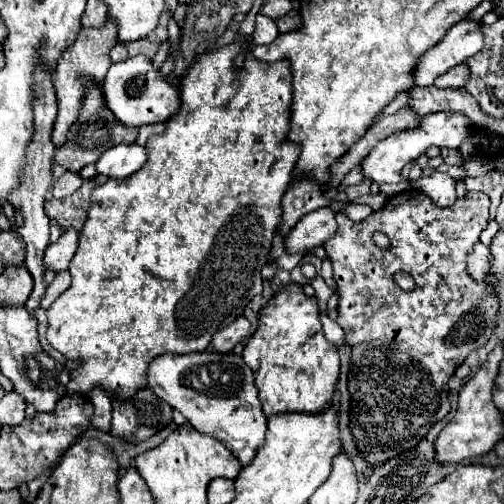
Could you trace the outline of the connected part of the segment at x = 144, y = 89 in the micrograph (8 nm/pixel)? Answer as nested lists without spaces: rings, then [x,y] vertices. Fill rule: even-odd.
[[[145,56],[127,58],[123,62],[111,64],[103,86],[103,102],[113,112],[113,116],[129,126],[129,128],[141,128],[145,124],[165,122],[173,116],[173,112],[179,110],[179,90],[169,84],[169,80],[161,74],[159,68],[151,66],[151,60]]]

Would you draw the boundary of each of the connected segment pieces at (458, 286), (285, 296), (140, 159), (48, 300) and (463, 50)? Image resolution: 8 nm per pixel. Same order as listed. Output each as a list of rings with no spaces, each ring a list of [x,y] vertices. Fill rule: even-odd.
[[[405,190],[393,198],[389,198],[385,202],[385,206],[377,212],[373,212],[371,216],[367,216],[365,220],[361,222],[353,222],[351,218],[347,218],[343,212],[337,212],[335,214],[335,220],[337,220],[337,232],[323,244],[323,248],[327,250],[327,256],[333,264],[333,280],[335,280],[335,286],[337,286],[337,296],[339,296],[339,326],[343,328],[345,332],[345,340],[347,344],[351,346],[351,370],[349,370],[349,392],[351,392],[351,430],[353,430],[353,436],[357,440],[357,448],[359,452],[371,462],[371,464],[379,464],[391,456],[397,456],[399,452],[405,452],[413,446],[417,446],[417,442],[429,432],[429,428],[443,420],[449,412],[449,400],[447,400],[447,382],[449,378],[453,376],[455,368],[473,352],[477,350],[477,344],[475,342],[487,342],[495,330],[495,316],[497,316],[497,310],[499,310],[499,298],[497,298],[497,290],[495,286],[489,282],[489,280],[473,280],[469,274],[467,274],[467,254],[473,250],[473,246],[479,242],[479,234],[487,228],[487,222],[489,222],[489,196],[485,192],[467,192],[465,198],[459,198],[453,206],[449,208],[439,208],[435,206],[425,194],[421,192],[413,192],[413,190]],[[381,232],[385,234],[389,240],[391,240],[391,246],[389,248],[379,248],[375,242],[373,242],[373,236]],[[399,270],[405,270],[409,272],[413,278],[415,278],[415,290],[411,292],[403,292],[395,280],[393,280],[393,274],[399,272]]]
[[[285,284],[279,294],[269,300],[259,312],[259,326],[249,338],[243,350],[243,360],[253,368],[255,386],[259,390],[259,400],[265,416],[279,412],[321,412],[329,408],[335,394],[335,382],[339,378],[339,352],[323,334],[323,324],[319,320],[319,302],[315,296],[305,296],[299,284]]]
[[[121,144],[121,146],[109,148],[109,152],[103,152],[95,166],[97,166],[97,172],[103,176],[123,180],[133,172],[137,172],[145,164],[145,160],[147,160],[147,154],[143,146]]]
[[[57,272],[55,280],[53,280],[53,282],[49,284],[49,288],[47,288],[45,298],[41,300],[41,308],[43,308],[43,310],[49,310],[51,304],[53,304],[69,286],[71,286],[71,274],[69,274],[69,272]]]
[[[467,16],[467,20],[457,22],[457,24],[443,36],[443,40],[441,40],[439,44],[435,44],[431,50],[427,50],[427,52],[421,56],[421,60],[419,60],[417,68],[415,68],[415,86],[431,86],[433,80],[435,80],[439,74],[447,72],[449,68],[453,68],[453,66],[457,66],[457,64],[463,64],[469,56],[477,54],[477,52],[483,48],[483,44],[485,44],[485,42],[483,42],[483,32],[481,32],[481,22],[479,22],[479,20],[473,20],[473,18]]]

